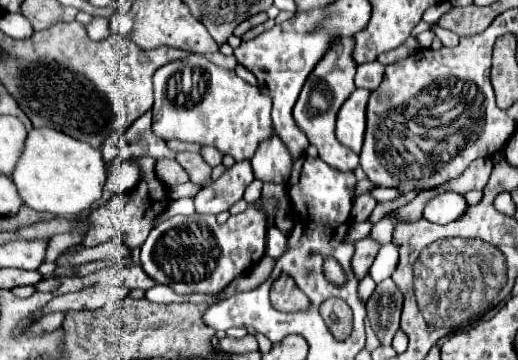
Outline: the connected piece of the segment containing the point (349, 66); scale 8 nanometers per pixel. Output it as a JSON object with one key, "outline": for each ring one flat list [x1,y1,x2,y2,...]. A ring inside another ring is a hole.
{"outline":[[344,37,344,41,336,41,332,49,328,49,328,55,324,55,316,69,308,75,308,81,302,87,302,93,294,105,294,119,300,125,300,129,308,135,310,143,318,149,318,155,322,161,326,161,330,167,336,167,338,171,354,171,358,165,358,155,344,147,336,139,336,115,340,111,340,105,352,95,354,75,356,75,356,61,352,61,352,37]]}

